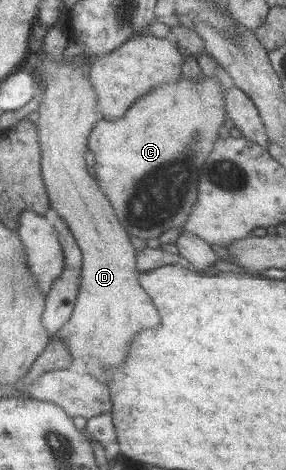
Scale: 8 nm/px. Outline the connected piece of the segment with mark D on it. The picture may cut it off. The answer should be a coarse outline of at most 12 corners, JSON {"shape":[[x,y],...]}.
{"shape":[[75,56],[41,61],[49,210],[82,253],[58,337],[106,385],[159,315],[135,249],[87,173],[99,119]]}

